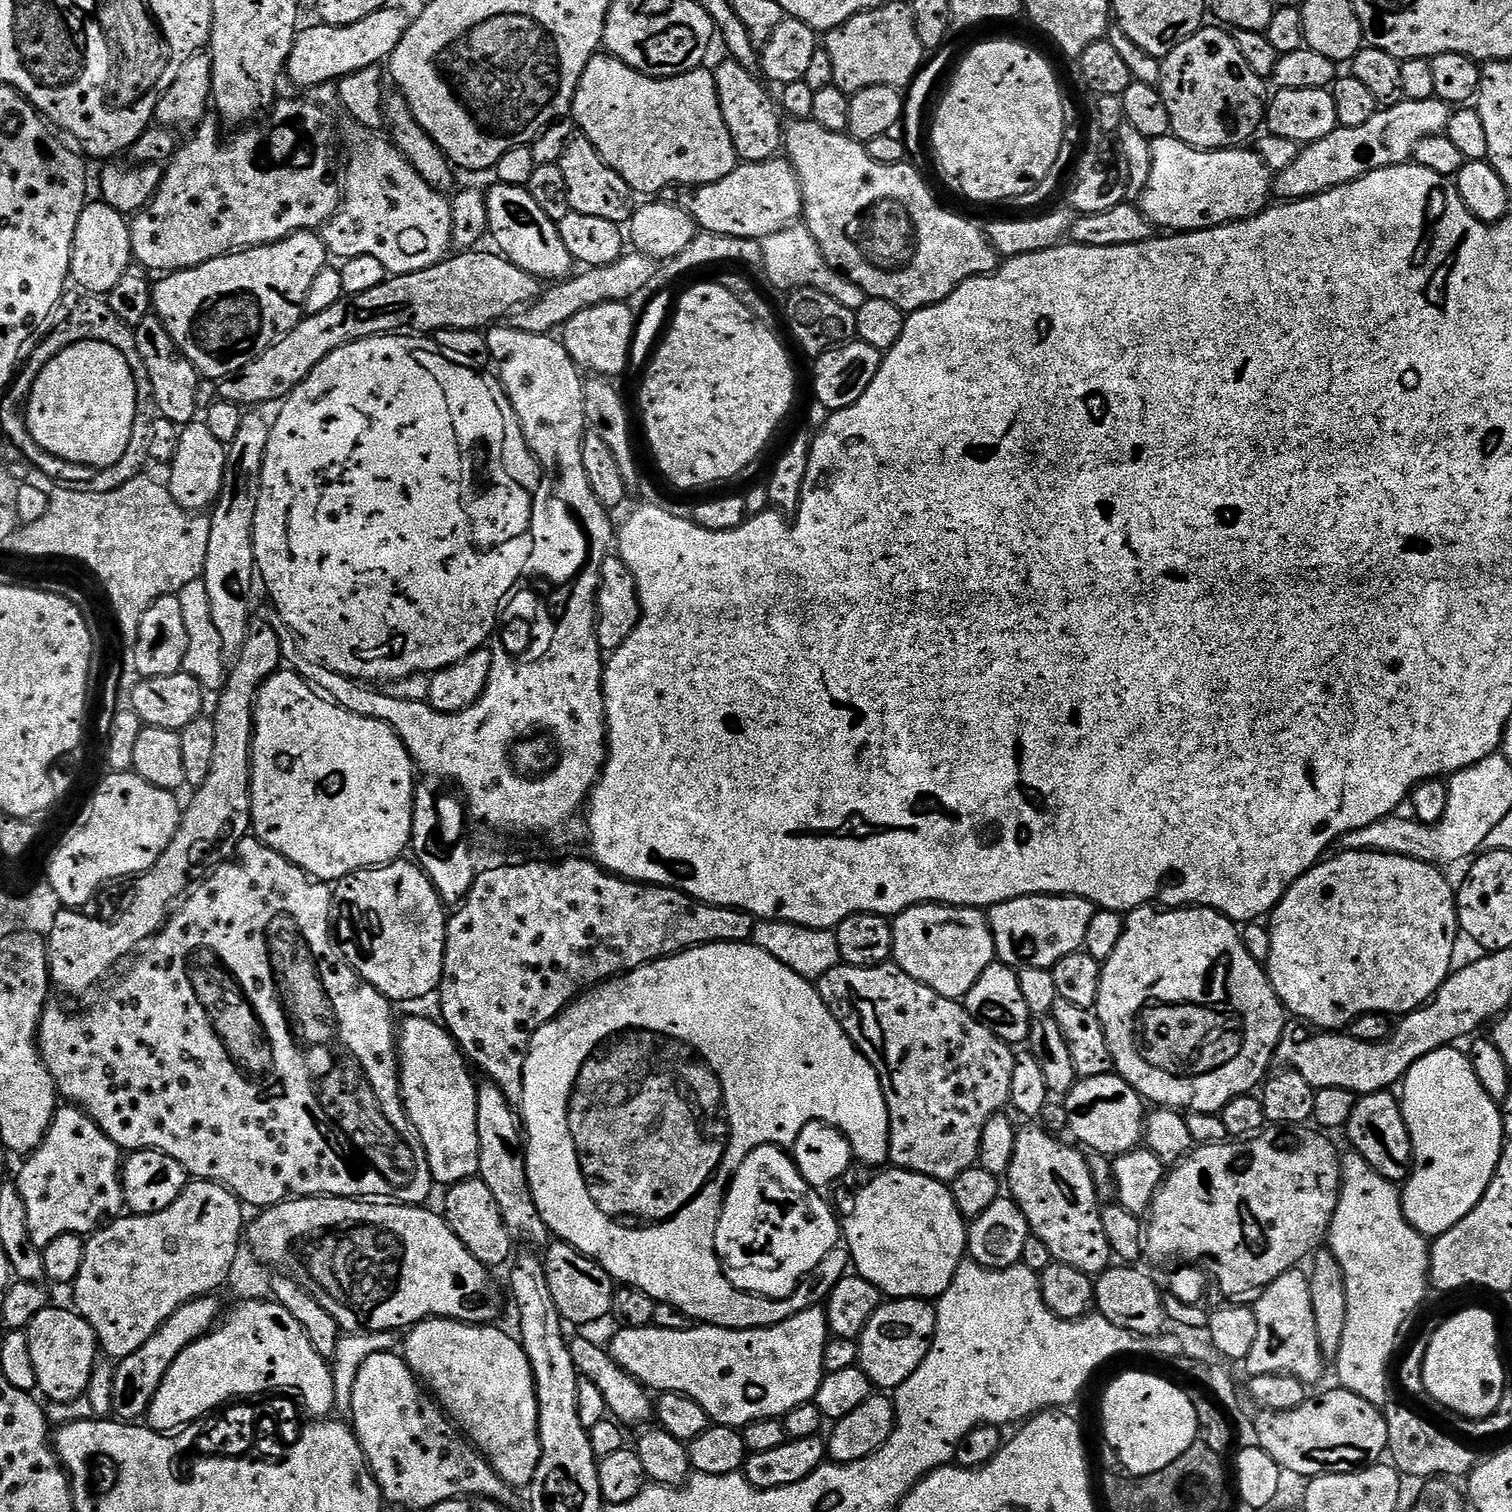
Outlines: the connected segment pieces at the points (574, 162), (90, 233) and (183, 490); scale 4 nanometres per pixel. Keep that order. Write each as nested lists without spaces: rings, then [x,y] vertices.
[[[577,134],[566,146],[566,154],[562,154],[559,163],[566,187],[570,194],[570,206],[578,214],[591,214],[593,218],[606,218],[606,222],[624,226],[631,221],[634,211],[634,193],[630,185],[622,179],[594,150],[594,146],[584,137]]]
[[[103,202],[85,204],[82,218],[78,218],[78,230],[74,230],[70,273],[74,284],[85,288],[83,291],[88,294],[107,294],[118,286],[118,278],[122,278],[133,263],[132,230],[125,213]]]
[[[203,422],[183,425],[176,453],[170,461],[169,468],[172,469],[168,472],[168,480],[166,479],[168,493],[172,495],[174,502],[178,502],[178,506],[182,506],[186,511],[197,514],[211,509],[220,497],[224,485],[227,457],[226,445],[218,442],[214,434],[210,434],[210,430]]]

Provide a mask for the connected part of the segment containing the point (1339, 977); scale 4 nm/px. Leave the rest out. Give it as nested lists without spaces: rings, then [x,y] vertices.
[[[1341,851],[1340,856],[1336,856],[1333,860],[1329,858],[1321,859],[1315,866],[1310,869],[1306,874],[1302,874],[1291,886],[1286,890],[1286,894],[1276,904],[1276,907],[1272,909],[1270,913],[1270,919],[1267,921],[1266,927],[1270,934],[1270,958],[1266,965],[1266,971],[1268,973],[1268,981],[1274,986],[1274,990],[1278,994],[1278,998],[1284,1003],[1285,1013],[1291,1014],[1292,1012],[1297,1021],[1303,1022],[1305,1025],[1311,1026],[1317,1030],[1323,1030],[1325,1032],[1340,1032],[1347,1029],[1353,1022],[1356,1021],[1359,1016],[1365,1016],[1371,1012],[1379,1012],[1381,1014],[1407,1014],[1416,1008],[1421,1008],[1423,1004],[1427,1004],[1433,996],[1436,995],[1437,990],[1441,988],[1448,979],[1451,973],[1450,958],[1454,949],[1454,940],[1458,931],[1457,915],[1456,915],[1456,895],[1453,885],[1448,885],[1448,880],[1443,876],[1441,869],[1434,864],[1427,864],[1425,860],[1415,860],[1409,856],[1395,856],[1394,854],[1386,854],[1385,852],[1345,852]]]

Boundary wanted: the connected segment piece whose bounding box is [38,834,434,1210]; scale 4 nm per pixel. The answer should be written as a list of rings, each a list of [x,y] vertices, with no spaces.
[[[255,835],[245,836],[244,841],[236,848],[236,855],[231,862],[225,862],[215,869],[207,878],[199,881],[183,897],[182,903],[169,915],[164,922],[164,927],[152,937],[150,943],[135,957],[136,965],[125,974],[124,980],[116,984],[116,989],[112,992],[112,997],[105,1002],[101,1008],[92,1008],[89,1012],[84,1012],[81,1016],[71,1016],[68,1012],[63,1012],[56,1005],[56,1002],[49,1003],[40,1019],[40,1034],[38,1043],[40,1053],[50,1070],[50,1074],[56,1083],[57,1093],[64,1096],[69,1105],[81,1108],[88,1117],[98,1125],[125,1153],[133,1152],[161,1152],[174,1162],[178,1162],[188,1172],[189,1177],[197,1180],[212,1180],[215,1184],[222,1184],[229,1188],[232,1193],[245,1206],[253,1204],[256,1210],[271,1208],[274,1204],[282,1204],[286,1200],[299,1198],[302,1196],[342,1196],[345,1198],[387,1198],[392,1202],[410,1204],[413,1206],[424,1206],[429,1203],[432,1196],[434,1181],[432,1171],[426,1158],[426,1150],[422,1146],[420,1136],[413,1126],[412,1120],[408,1117],[408,1111],[404,1109],[404,1098],[400,1095],[400,1057],[398,1055],[398,1024],[392,1021],[393,1001],[388,1000],[370,982],[363,980],[358,973],[350,967],[348,960],[342,955],[337,941],[334,939],[334,925],[332,923],[332,893],[334,891],[331,883],[316,880],[306,870],[294,866],[282,854],[270,850],[262,841],[256,839]]]

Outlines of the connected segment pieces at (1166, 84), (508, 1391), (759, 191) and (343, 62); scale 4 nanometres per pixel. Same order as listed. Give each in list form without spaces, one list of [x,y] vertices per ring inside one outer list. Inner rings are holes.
[[[1205,26],[1200,31],[1193,34],[1190,38],[1186,38],[1176,49],[1163,57],[1160,65],[1160,82],[1159,89],[1162,98],[1166,102],[1166,111],[1170,113],[1170,122],[1172,123],[1171,135],[1177,136],[1182,142],[1186,142],[1191,148],[1203,148],[1205,150],[1215,150],[1217,148],[1234,148],[1237,146],[1247,145],[1257,135],[1256,127],[1261,127],[1262,121],[1266,116],[1266,95],[1264,96],[1265,81],[1258,78],[1258,74],[1254,74],[1254,70],[1250,70],[1250,66],[1246,66],[1246,58],[1242,58],[1242,50],[1238,50],[1236,45],[1236,37],[1231,31],[1225,30],[1220,26]]]
[[[433,1318],[412,1325],[402,1340],[402,1355],[408,1369],[443,1407],[457,1429],[474,1445],[477,1452],[491,1464],[509,1489],[527,1489],[540,1461],[538,1434],[538,1402],[530,1362],[515,1335],[507,1336],[496,1326],[461,1324],[458,1320]]]
[[[784,158],[753,164],[740,162],[734,171],[726,174],[726,178],[718,178],[718,182],[684,186],[677,192],[680,193],[674,197],[676,207],[690,214],[697,229],[730,238],[750,238],[763,242],[770,234],[793,227],[804,210],[796,172]]]
[[[395,6],[378,10],[378,14],[370,14],[370,18],[354,22],[354,26],[313,23],[313,28],[305,27],[296,37],[288,59],[287,79],[292,79],[300,88],[311,90],[319,84],[339,82],[342,77],[358,70],[383,65],[383,60],[385,63],[398,46],[398,42],[402,42],[409,23],[410,16]]]

